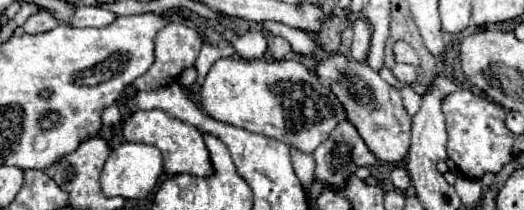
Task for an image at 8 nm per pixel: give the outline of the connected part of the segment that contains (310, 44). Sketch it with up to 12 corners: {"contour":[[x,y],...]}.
{"contour":[[267,22],[267,30],[291,42],[293,52],[311,54],[319,44],[307,32]]}

